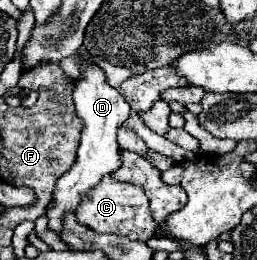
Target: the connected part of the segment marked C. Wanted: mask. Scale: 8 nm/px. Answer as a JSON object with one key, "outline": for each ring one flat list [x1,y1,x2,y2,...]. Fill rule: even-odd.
{"outline":[[106,175,88,195,84,195,80,207,76,209,76,219,96,233,124,235,132,241,148,241,156,233,156,221,148,209,148,197,144,191,130,183,120,183]]}

